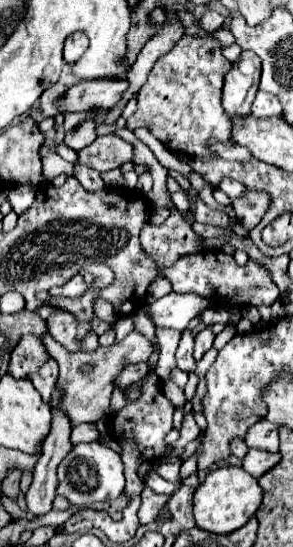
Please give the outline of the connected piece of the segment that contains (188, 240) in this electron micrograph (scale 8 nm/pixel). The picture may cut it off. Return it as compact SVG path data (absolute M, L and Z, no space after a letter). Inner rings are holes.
M175 206L169 208L171 216L161 226L147 224L141 232L141 246L153 260L165 268L173 264L183 254L191 254L199 250L199 236L191 230L185 214L181 214Z

